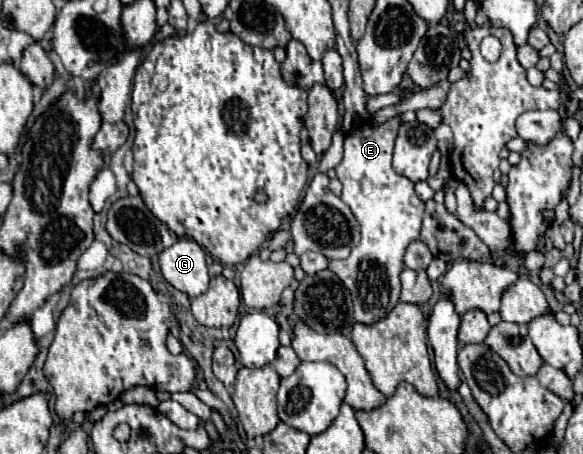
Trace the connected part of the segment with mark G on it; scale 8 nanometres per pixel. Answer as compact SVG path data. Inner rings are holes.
M177 240L171 248L159 254L159 264L165 280L189 298L197 298L207 292L209 272L205 252L195 240Z

